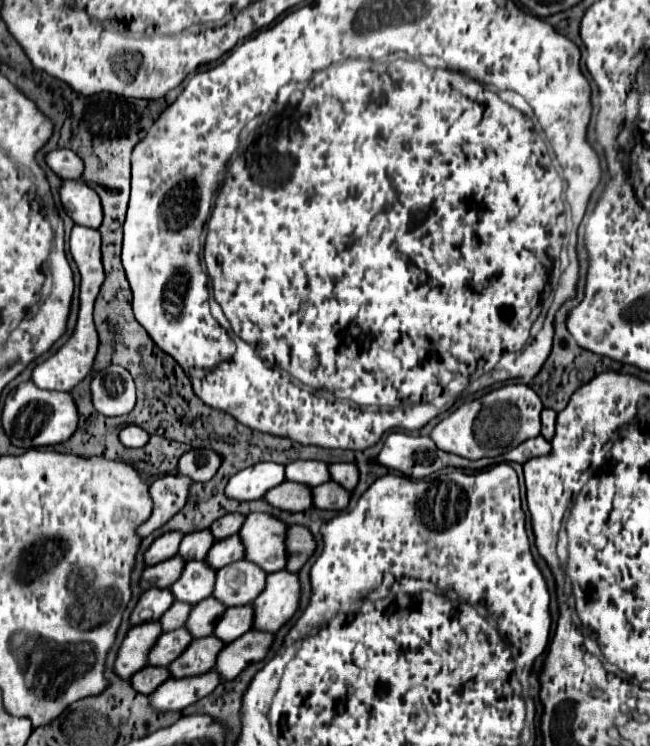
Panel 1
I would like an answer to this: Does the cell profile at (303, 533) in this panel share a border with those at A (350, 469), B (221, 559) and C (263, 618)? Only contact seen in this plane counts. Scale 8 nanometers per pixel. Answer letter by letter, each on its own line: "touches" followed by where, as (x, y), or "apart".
A: apart
B: apart
C: touches (291, 572)

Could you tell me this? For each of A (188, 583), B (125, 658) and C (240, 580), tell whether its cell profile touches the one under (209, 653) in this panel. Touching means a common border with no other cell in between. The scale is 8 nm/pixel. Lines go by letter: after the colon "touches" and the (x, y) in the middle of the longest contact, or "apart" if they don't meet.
A: apart
B: apart
C: apart

